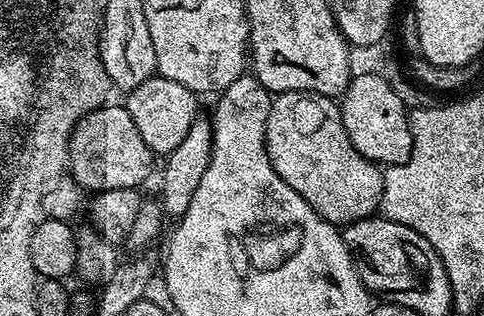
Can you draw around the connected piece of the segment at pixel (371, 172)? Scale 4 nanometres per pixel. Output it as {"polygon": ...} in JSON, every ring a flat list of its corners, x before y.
{"polygon":[[278,93,269,102,265,150,271,167,324,221,344,227,374,216,383,195,382,166,369,161,347,139,340,104,318,93]]}

